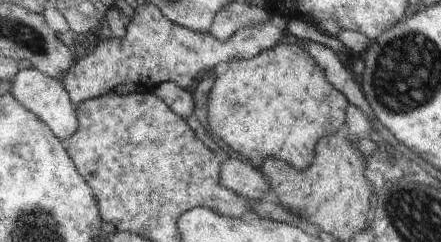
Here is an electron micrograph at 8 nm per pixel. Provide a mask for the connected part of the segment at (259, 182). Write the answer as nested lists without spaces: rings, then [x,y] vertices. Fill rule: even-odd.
[[[242,158],[223,160],[218,167],[218,182],[220,186],[247,200],[259,200],[261,193],[269,190],[268,183],[261,172]]]

